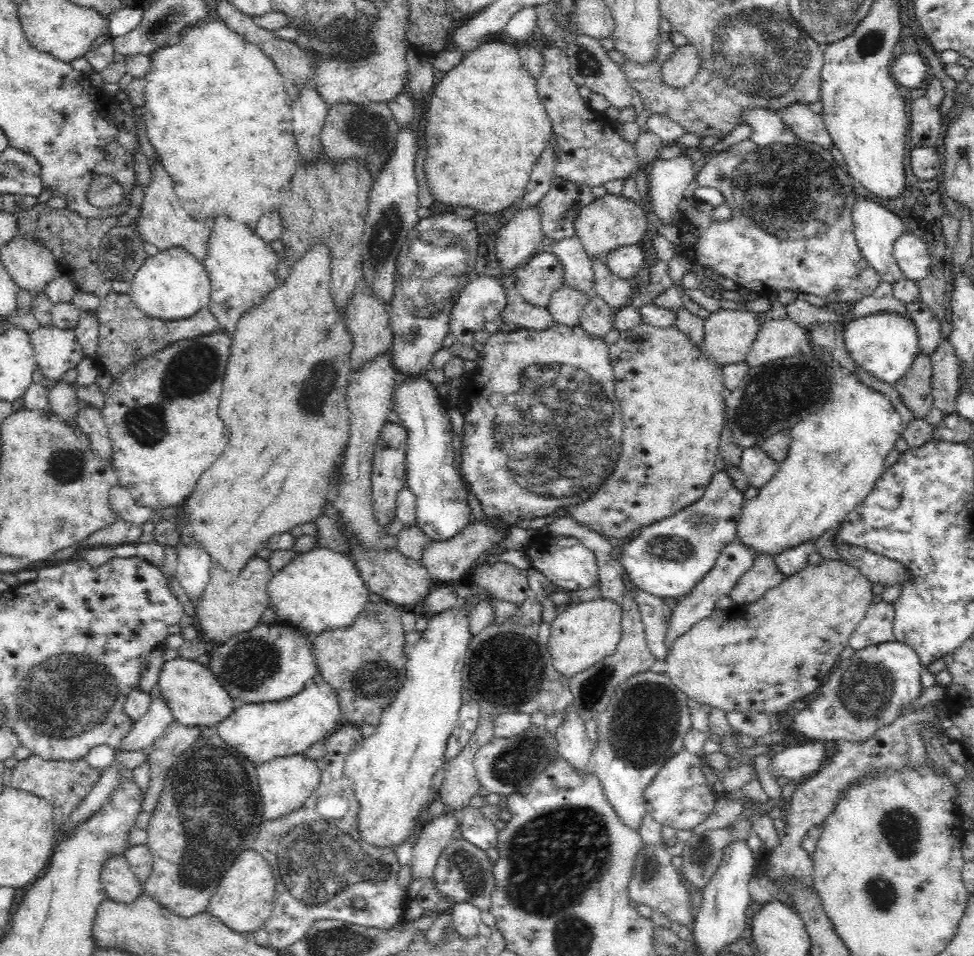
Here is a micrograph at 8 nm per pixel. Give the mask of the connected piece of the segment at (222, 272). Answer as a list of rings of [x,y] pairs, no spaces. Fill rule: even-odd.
[[[221,215],[213,224],[207,255],[203,262],[211,284],[211,294],[207,308],[218,323],[218,332],[232,338],[241,316],[276,288],[276,267],[279,255],[270,248],[268,242],[256,236],[246,223]]]

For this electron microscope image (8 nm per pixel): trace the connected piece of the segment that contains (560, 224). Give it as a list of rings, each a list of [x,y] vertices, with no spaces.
[[[554,175],[551,178],[551,185],[548,192],[544,194],[540,204],[540,226],[544,231],[546,238],[558,241],[564,238],[572,238],[575,236],[575,218],[581,208],[586,208],[588,204],[592,204],[597,198],[592,193],[592,189],[585,184],[574,184],[569,180],[564,180]]]

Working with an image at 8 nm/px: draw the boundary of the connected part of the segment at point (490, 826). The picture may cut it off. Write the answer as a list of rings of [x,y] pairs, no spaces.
[[[464,808],[461,821],[463,838],[468,840],[468,843],[484,851],[497,847],[499,830],[494,826],[494,822],[484,817],[480,809]]]

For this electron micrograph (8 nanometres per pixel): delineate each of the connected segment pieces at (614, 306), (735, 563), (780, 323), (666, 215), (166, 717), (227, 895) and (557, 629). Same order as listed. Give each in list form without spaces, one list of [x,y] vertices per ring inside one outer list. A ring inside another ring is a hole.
[[[592,260],[594,269],[594,288],[599,296],[613,312],[630,305],[637,280],[620,279],[613,275],[605,260]]]
[[[736,541],[726,544],[723,550],[719,552],[712,568],[710,568],[707,574],[704,575],[696,586],[686,595],[687,598],[682,599],[675,607],[675,610],[671,612],[671,617],[667,622],[667,629],[665,630],[666,656],[670,654],[670,650],[672,650],[672,646],[675,640],[678,640],[678,637],[688,632],[696,622],[716,611],[715,605],[720,596],[731,592],[740,576],[752,566],[753,560],[753,552],[743,546],[741,542]]]
[[[790,318],[765,322],[761,325],[744,364],[750,369],[796,354],[804,355],[806,359],[810,356],[817,357],[811,352],[809,341],[807,330],[796,325]]]
[[[684,153],[681,157],[677,159],[671,160],[662,160],[658,158],[652,166],[647,169],[648,173],[648,195],[650,195],[650,200],[652,204],[653,211],[656,213],[656,216],[660,219],[661,224],[663,226],[673,227],[678,226],[678,222],[676,223],[676,214],[678,214],[678,203],[684,199],[684,194],[687,189],[689,189],[689,185],[693,180],[692,175],[692,162],[684,157]]]
[[[161,694],[158,695],[151,700],[146,714],[136,720],[128,736],[122,738],[122,744],[118,746],[118,749],[144,750],[150,747],[174,721],[175,718],[168,703]]]
[[[248,848],[240,853],[236,857],[236,862],[230,866],[225,872],[224,877],[221,878],[221,884],[216,888],[216,892],[213,892],[207,906],[207,912],[212,916],[221,920],[224,924],[227,924],[235,932],[255,932],[255,930],[261,928],[263,924],[270,918],[271,912],[275,908],[275,880],[272,880],[272,872],[270,872],[270,865],[265,858],[254,851],[252,848]]]
[[[605,598],[560,608],[558,616],[551,622],[546,644],[556,672],[570,679],[610,656],[621,637],[622,611],[619,604]]]

